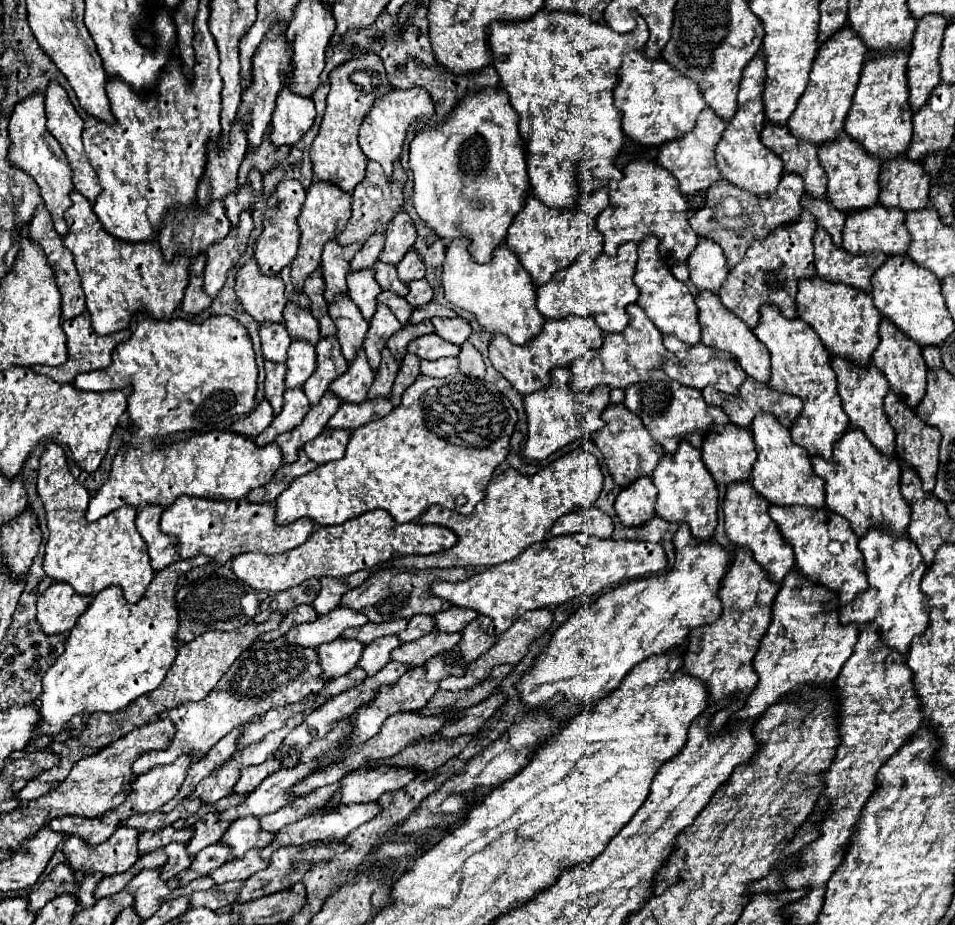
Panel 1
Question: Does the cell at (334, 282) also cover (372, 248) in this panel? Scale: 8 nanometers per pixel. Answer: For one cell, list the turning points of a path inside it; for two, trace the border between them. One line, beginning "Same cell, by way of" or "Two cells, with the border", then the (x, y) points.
Two cells, with the border (350, 270), (351, 259), (359, 252), (359, 249), (361, 249), (361, 247), (364, 245), (364, 242)

